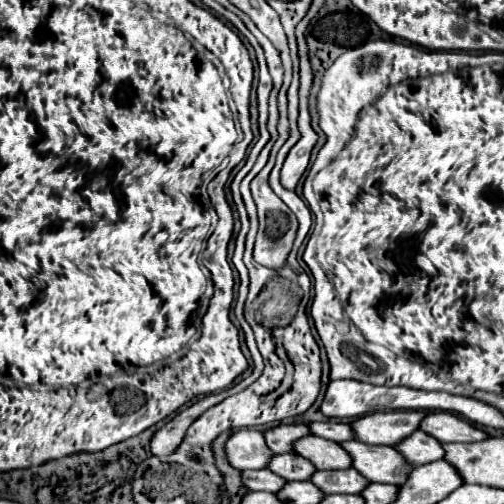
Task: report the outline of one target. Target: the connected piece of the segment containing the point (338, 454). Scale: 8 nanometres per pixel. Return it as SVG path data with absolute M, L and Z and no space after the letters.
M307 435L295 441L293 449L297 455L311 461L315 469L349 469L351 467L351 457L335 441Z

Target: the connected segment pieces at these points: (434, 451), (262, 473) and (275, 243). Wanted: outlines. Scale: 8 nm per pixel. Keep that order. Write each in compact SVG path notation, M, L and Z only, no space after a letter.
M423 431L411 433L411 437L405 437L403 441L399 441L399 445L395 445L395 449L411 465L425 465L425 463L431 463L431 461L437 461L443 457L441 443Z
M257 469L257 471L241 471L241 481L251 491L271 491L277 493L285 481L271 473L269 469Z
M271 149L265 167L255 175L255 179L249 185L253 201L257 205L257 217L259 217L259 231L257 231L257 237L255 237L253 259L259 265L265 265L265 267L271 267L271 269L279 269L279 267L285 265L287 253L291 251L291 245L293 245L293 239L295 239L295 231L297 231L297 219L291 213L291 209L283 201L279 201L279 197L271 191L271 187L267 183L267 177L271 173L273 163L275 163L275 149Z

